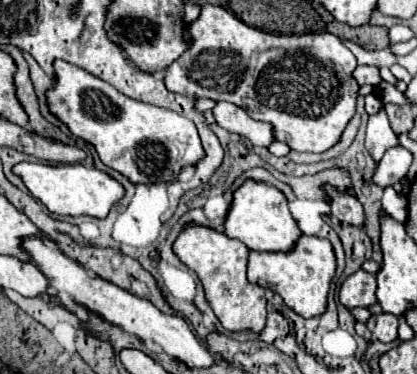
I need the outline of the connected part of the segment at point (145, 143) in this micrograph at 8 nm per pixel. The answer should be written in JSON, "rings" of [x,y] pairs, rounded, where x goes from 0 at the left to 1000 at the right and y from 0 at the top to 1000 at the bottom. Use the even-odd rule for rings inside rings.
{"rings":[[[134,160],[129,187],[134,235],[115,246],[120,294],[177,364],[216,380],[259,449],[293,460],[321,492],[412,487],[436,449],[470,444],[494,417],[460,321],[412,294],[317,267],[168,166]]]}

